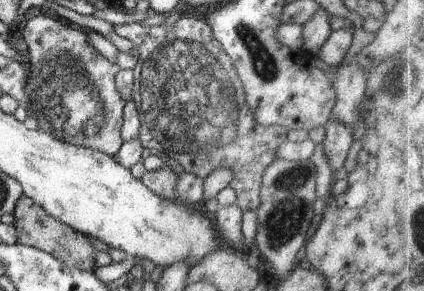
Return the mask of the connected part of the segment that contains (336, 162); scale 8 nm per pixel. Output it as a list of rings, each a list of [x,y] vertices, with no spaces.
[[[331,119],[326,125],[326,137],[324,137],[323,146],[326,159],[332,171],[342,169],[344,161],[355,141],[352,135],[352,129],[340,121]]]

